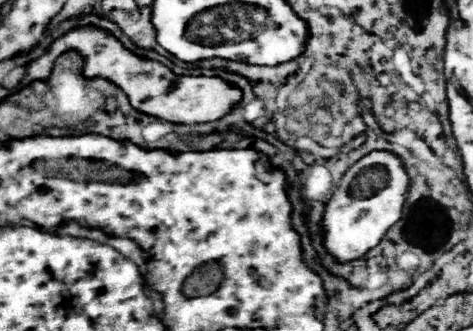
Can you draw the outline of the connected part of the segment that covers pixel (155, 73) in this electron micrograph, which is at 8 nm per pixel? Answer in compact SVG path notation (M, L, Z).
M98 26L72 28L62 38L54 40L50 48L46 50L46 54L38 56L26 66L26 80L28 82L30 78L46 80L50 76L54 58L58 58L66 50L76 50L86 58L86 66L84 66L86 78L102 76L114 82L116 86L124 88L124 92L128 94L136 110L156 116L160 120L168 120L176 124L212 122L212 120L220 120L222 116L226 116L242 100L242 90L236 88L234 84L218 76L178 76L164 64L130 52L128 48L124 48L124 44L118 38L114 38L108 30L98 28Z

